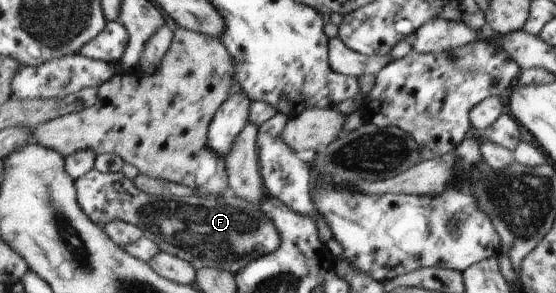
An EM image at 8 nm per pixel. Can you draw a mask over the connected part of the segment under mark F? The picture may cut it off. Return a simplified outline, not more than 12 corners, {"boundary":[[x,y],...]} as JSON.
{"boundary":[[121,171],[76,180],[96,224],[139,226],[198,271],[236,275],[282,246],[236,194],[139,192]]}

